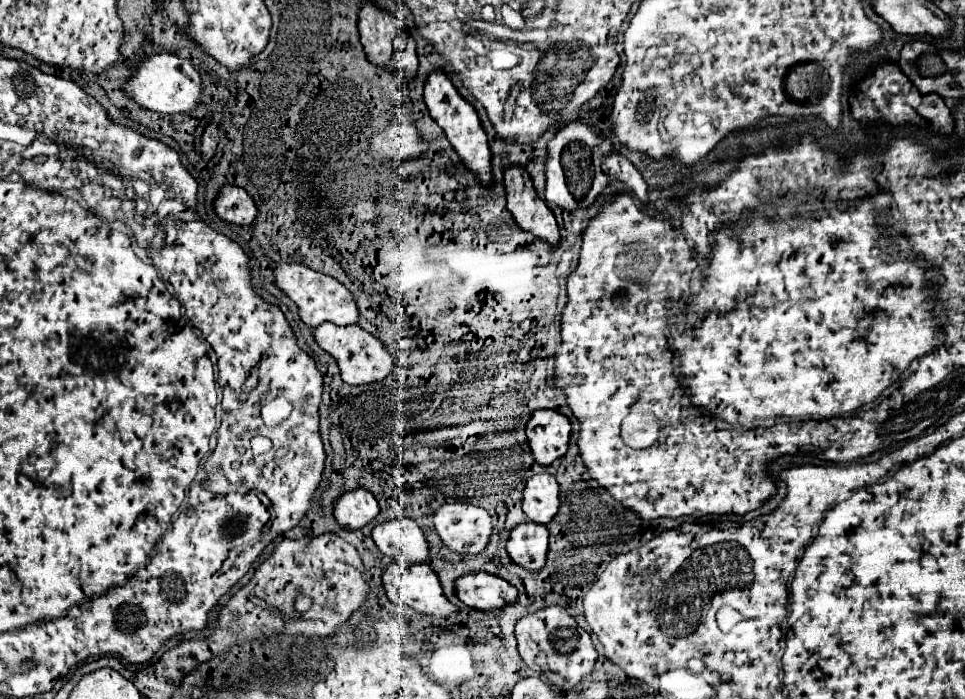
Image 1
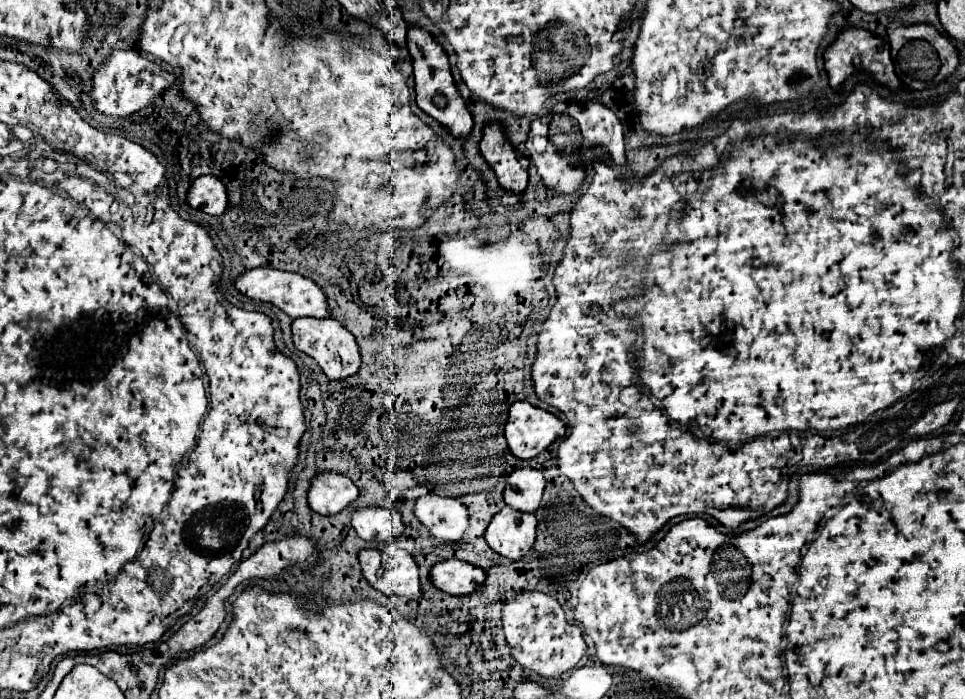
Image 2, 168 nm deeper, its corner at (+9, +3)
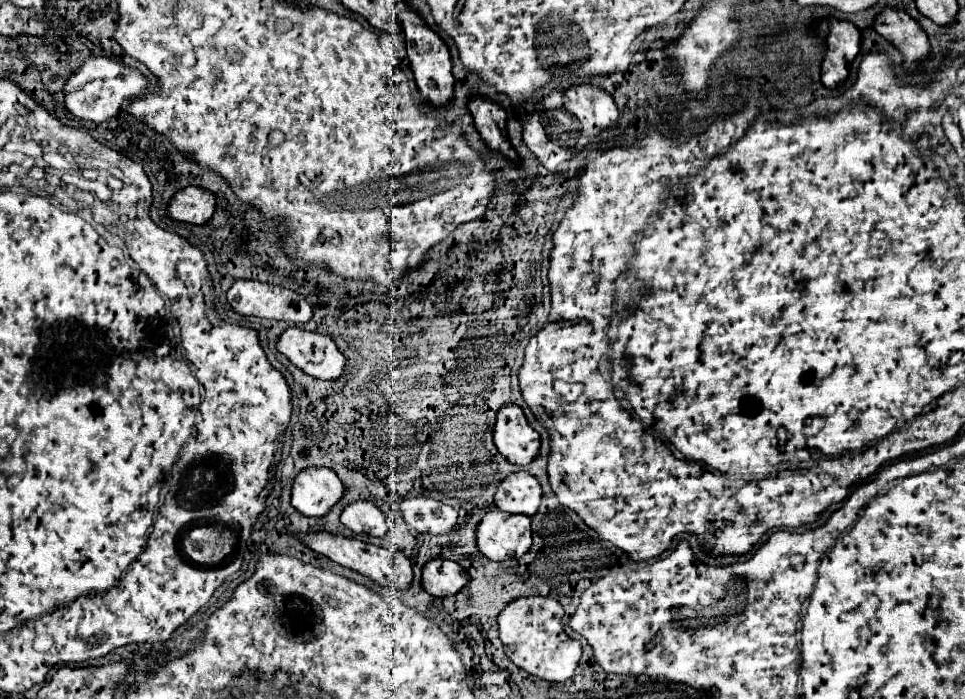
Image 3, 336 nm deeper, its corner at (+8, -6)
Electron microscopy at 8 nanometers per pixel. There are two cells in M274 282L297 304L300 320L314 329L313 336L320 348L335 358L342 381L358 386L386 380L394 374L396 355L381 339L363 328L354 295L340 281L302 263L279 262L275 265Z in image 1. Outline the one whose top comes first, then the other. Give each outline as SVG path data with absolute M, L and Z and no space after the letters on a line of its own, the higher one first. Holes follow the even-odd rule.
M279 262L275 265L274 282L279 290L283 290L297 304L300 320L312 329L316 329L324 322L337 326L361 323L353 293L334 277L313 270L302 263Z
M324 322L313 331L316 342L320 348L333 356L341 370L342 381L352 386L365 385L386 380L394 374L396 368L396 355L392 350L371 332L366 331L362 324L337 326Z

